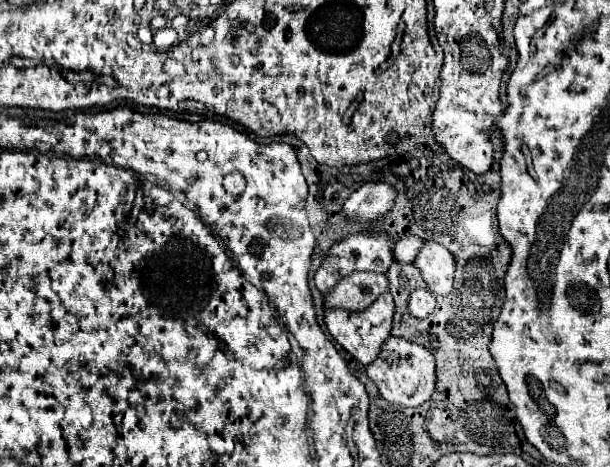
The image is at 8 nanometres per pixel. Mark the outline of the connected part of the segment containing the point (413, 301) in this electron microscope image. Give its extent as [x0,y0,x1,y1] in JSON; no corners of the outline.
[408,289,436,319]

